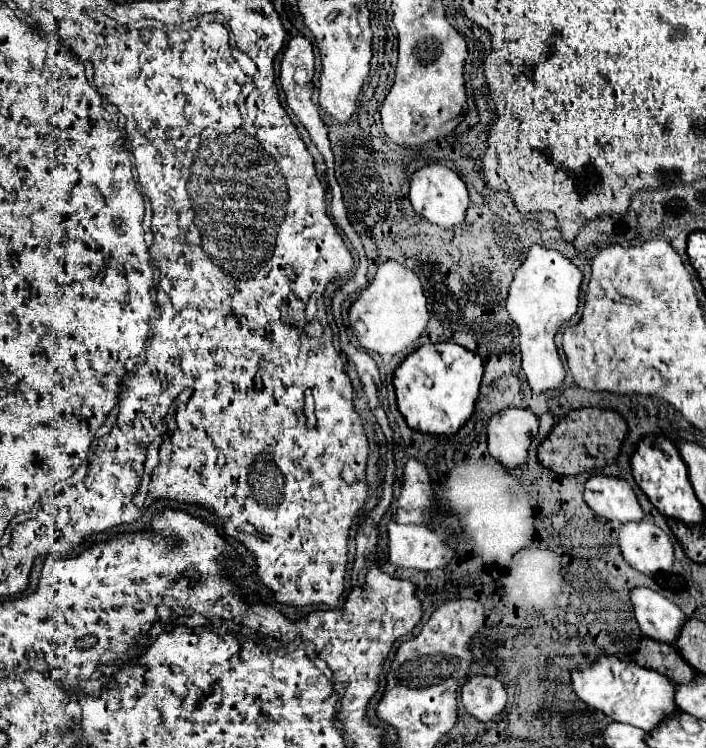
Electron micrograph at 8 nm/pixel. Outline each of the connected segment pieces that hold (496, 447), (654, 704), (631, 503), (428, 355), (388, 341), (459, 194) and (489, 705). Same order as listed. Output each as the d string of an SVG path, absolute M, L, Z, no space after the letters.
M508 407L490 415L486 425L488 451L506 467L526 463L530 439L538 433L538 417L522 407Z
M614 655L598 657L590 667L584 669L572 669L570 689L582 703L602 711L612 721L628 723L644 731L652 731L652 727L656 727L664 715L680 711L674 707L674 685L670 679L664 679L664 675L658 671L640 667L632 661L620 661Z
M600 473L592 475L584 483L584 501L596 515L616 523L628 523L644 517L632 487L620 477Z
M430 343L412 351L394 371L398 411L410 429L422 433L456 433L472 415L482 381L482 361L456 343Z
M386 261L378 267L374 279L360 291L358 299L352 303L348 311L350 329L360 343L360 347L374 351L374 353L400 353L402 349L414 345L414 341L422 335L428 323L428 309L426 297L422 293L422 283L414 271L408 267Z
M428 165L412 173L410 177L410 193L408 199L418 215L428 219L430 223L442 225L442 227L454 227L464 221L466 207L468 207L468 189L464 181L448 167L444 165Z
M472 675L462 685L462 705L478 721L494 719L506 705L506 689L488 675Z

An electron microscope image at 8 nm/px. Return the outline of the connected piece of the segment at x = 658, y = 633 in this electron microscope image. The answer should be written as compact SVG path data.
M632 587L630 601L642 635L662 643L676 641L676 635L680 635L680 623L686 619L678 605L648 587Z

